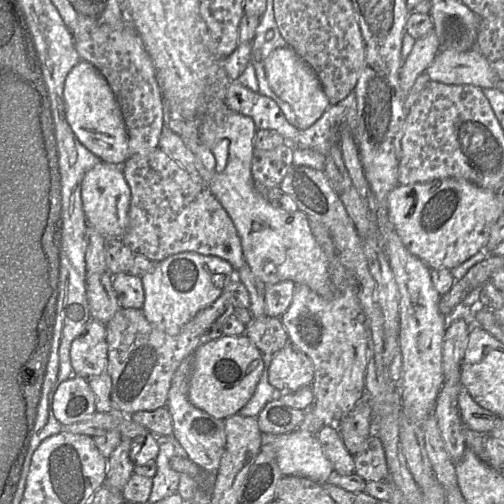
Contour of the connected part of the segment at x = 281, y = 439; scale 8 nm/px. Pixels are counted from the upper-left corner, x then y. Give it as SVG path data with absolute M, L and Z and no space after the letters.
M300 431L277 435L262 433L261 443L275 447L283 476L302 476L323 484L334 471L316 435Z

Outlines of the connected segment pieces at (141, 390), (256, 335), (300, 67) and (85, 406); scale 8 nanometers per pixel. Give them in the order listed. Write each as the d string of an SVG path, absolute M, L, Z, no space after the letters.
M220 296L211 305L200 310L187 322L177 335L169 335L151 324L142 309L120 308L106 324L108 344L108 374L111 377L111 401L114 411L131 416L139 411L153 411L167 406L168 392L172 377L181 362L206 343L217 340L223 335L225 320L233 315L234 307L225 296Z
M261 316L246 325L244 333L262 354L274 355L290 344L280 318Z
M288 45L275 49L265 60L265 72L272 91L287 103L296 117L294 125L305 130L318 120L329 107L329 100L313 69L305 63Z
M74 374L50 393L56 419L63 427L85 420L95 411L95 397L88 380Z

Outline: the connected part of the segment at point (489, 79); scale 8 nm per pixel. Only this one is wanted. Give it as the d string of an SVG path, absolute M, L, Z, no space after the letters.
M475 46L465 52L439 51L425 73L429 78L446 85L472 85L495 89L498 77L486 57Z

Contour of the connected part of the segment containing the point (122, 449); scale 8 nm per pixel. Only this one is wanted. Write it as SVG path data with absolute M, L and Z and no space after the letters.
M122 437L119 444L107 458L106 484L121 492L134 471L134 464L130 459L132 441L128 437Z

